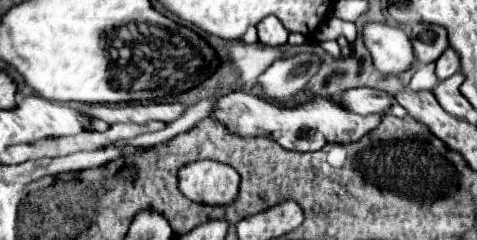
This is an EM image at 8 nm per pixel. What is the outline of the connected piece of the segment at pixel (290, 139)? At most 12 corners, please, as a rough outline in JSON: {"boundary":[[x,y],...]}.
{"boundary":[[245,92],[211,118],[241,138],[293,152],[351,144],[381,114],[347,114],[319,96],[283,108]]}

